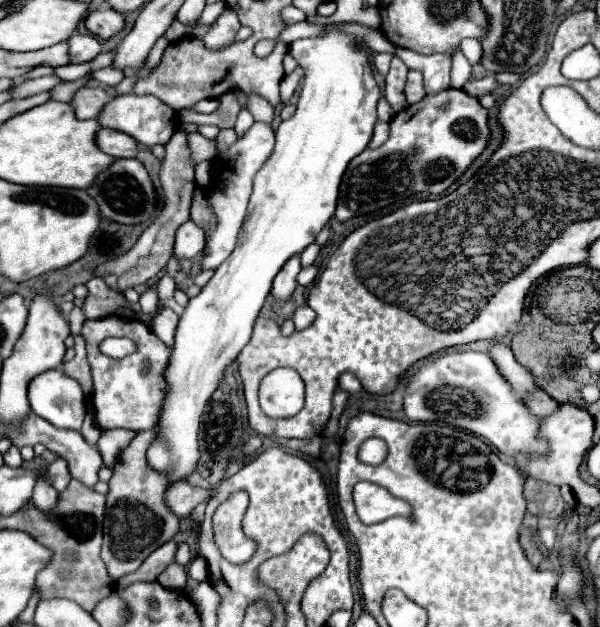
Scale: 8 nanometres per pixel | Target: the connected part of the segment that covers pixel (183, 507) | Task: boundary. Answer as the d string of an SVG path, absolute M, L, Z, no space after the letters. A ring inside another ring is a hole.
M176 482L172 484L168 490L166 490L166 502L168 502L168 508L180 516L180 518L188 518L192 508L200 502L206 502L210 500L212 496L216 494L216 490L204 490L204 488L196 488L196 486L190 486L188 482Z

